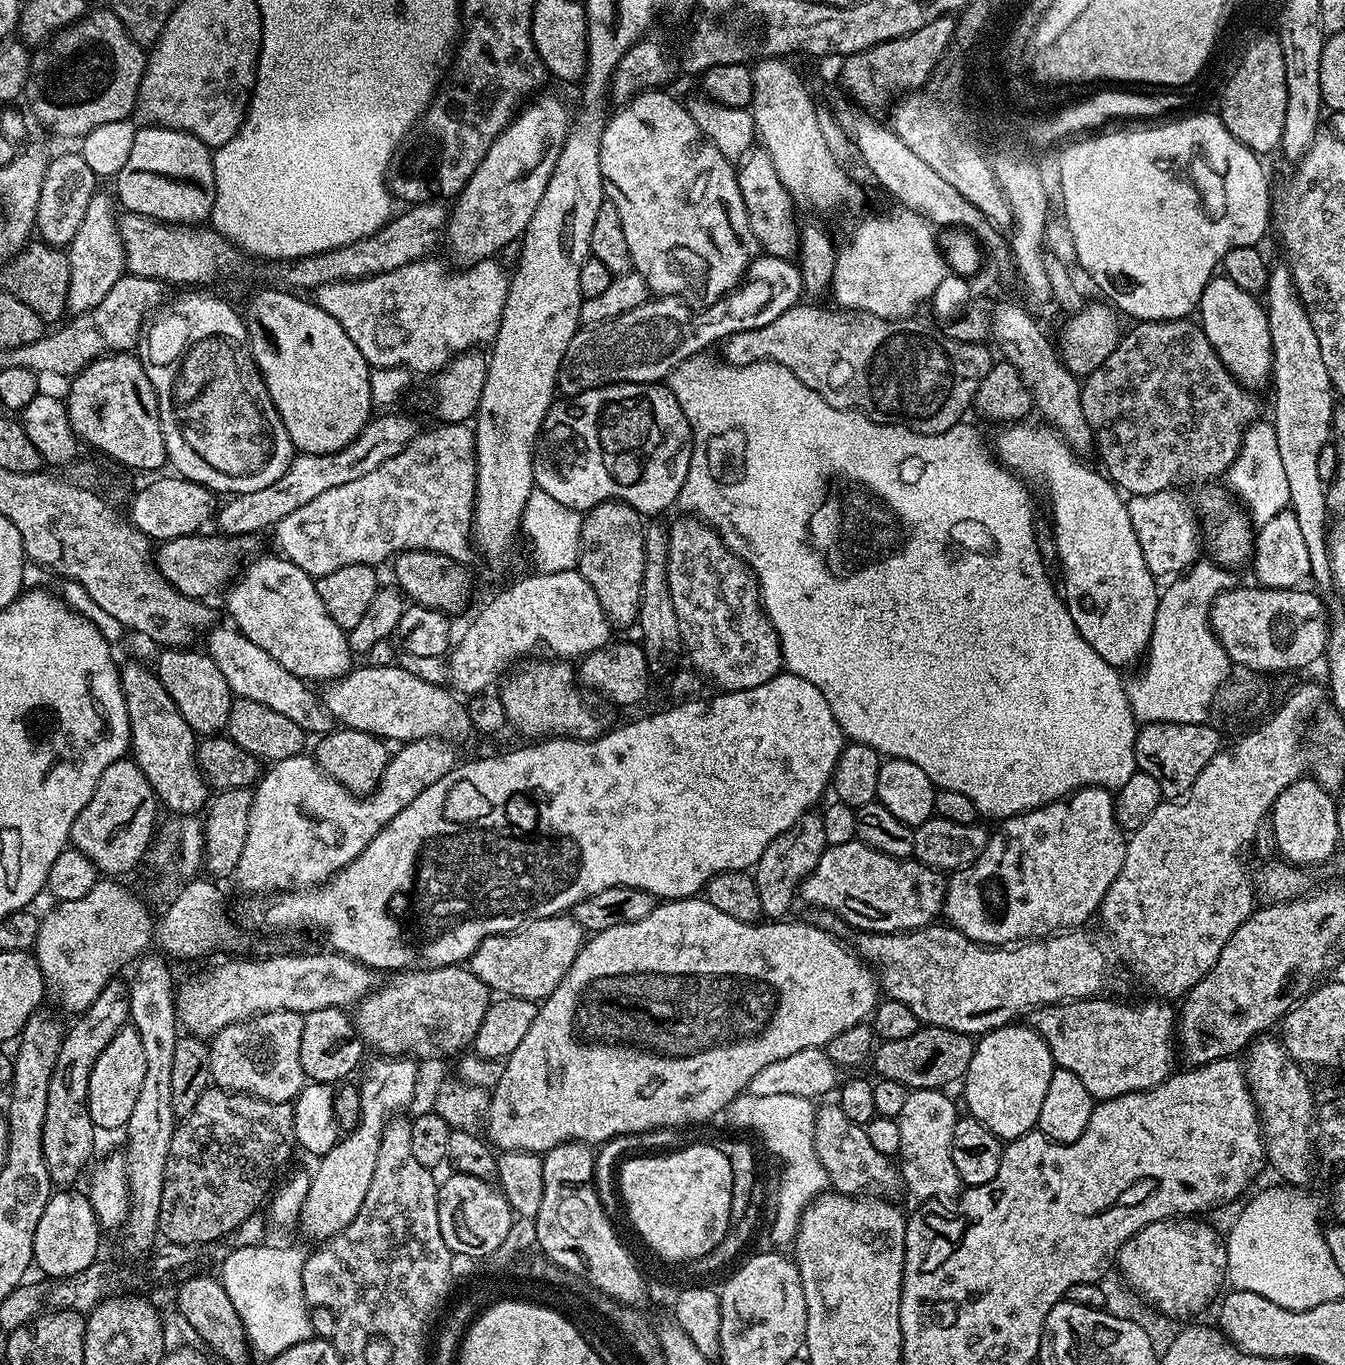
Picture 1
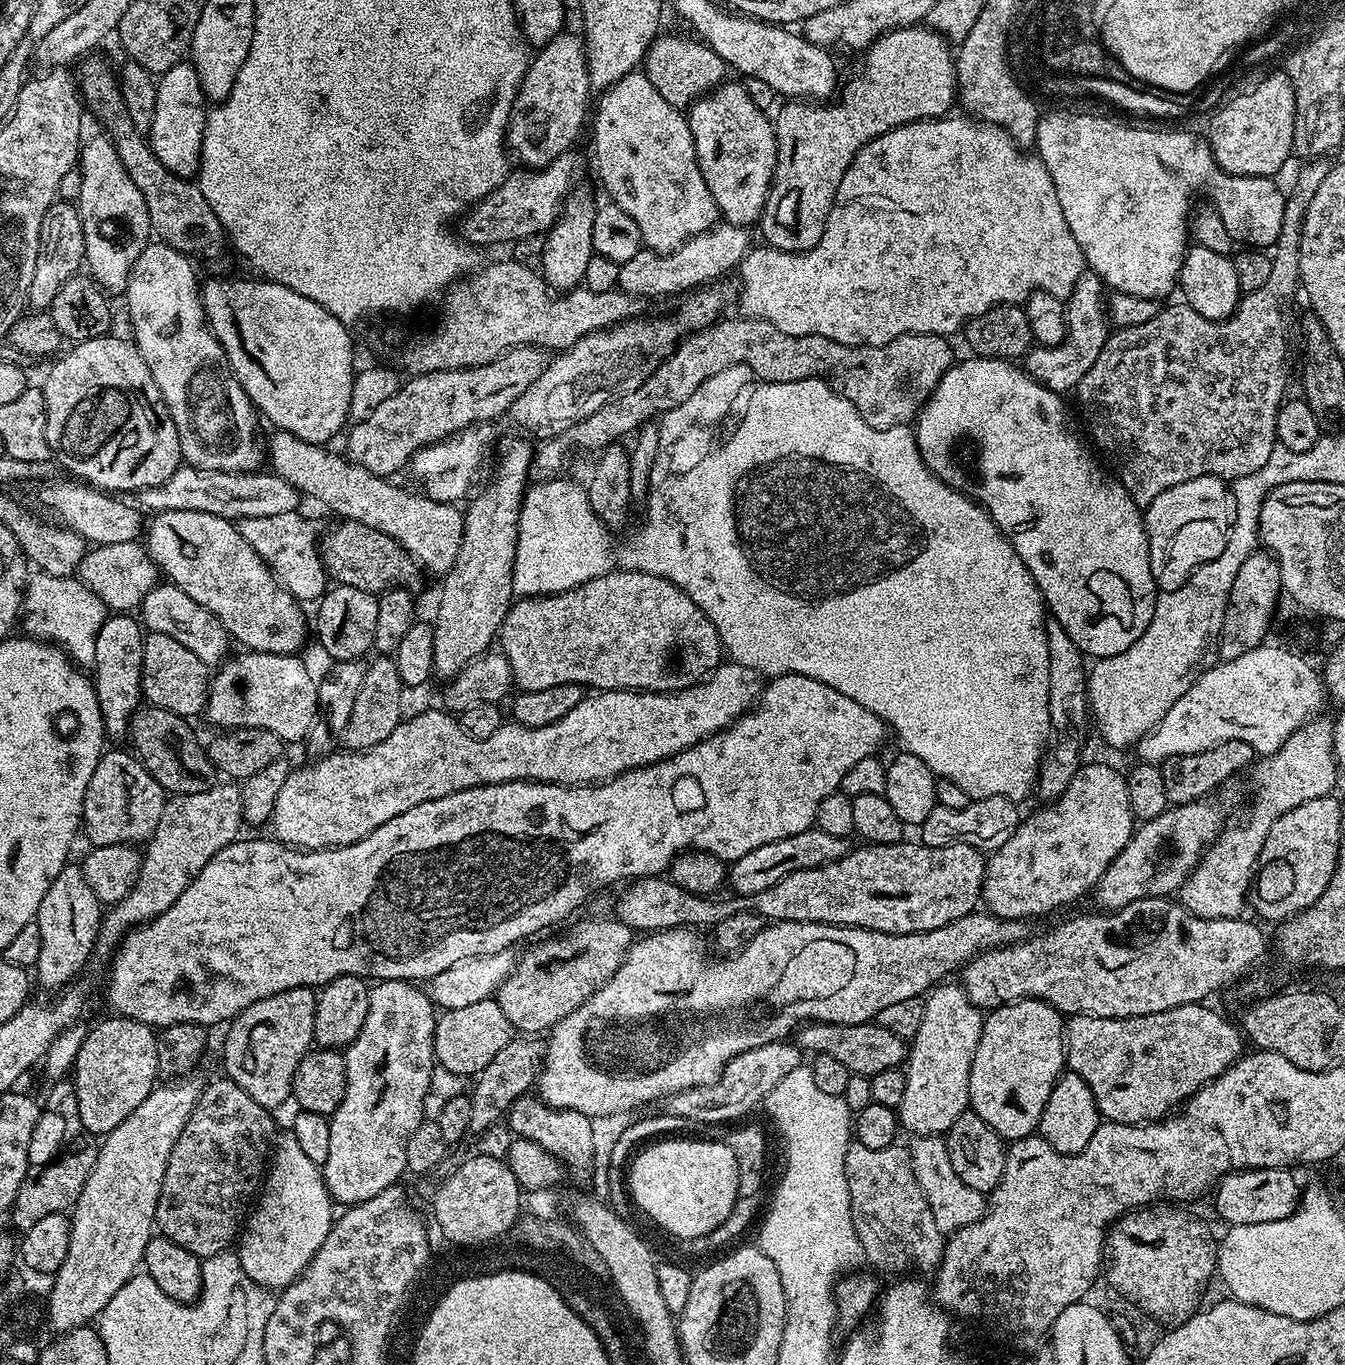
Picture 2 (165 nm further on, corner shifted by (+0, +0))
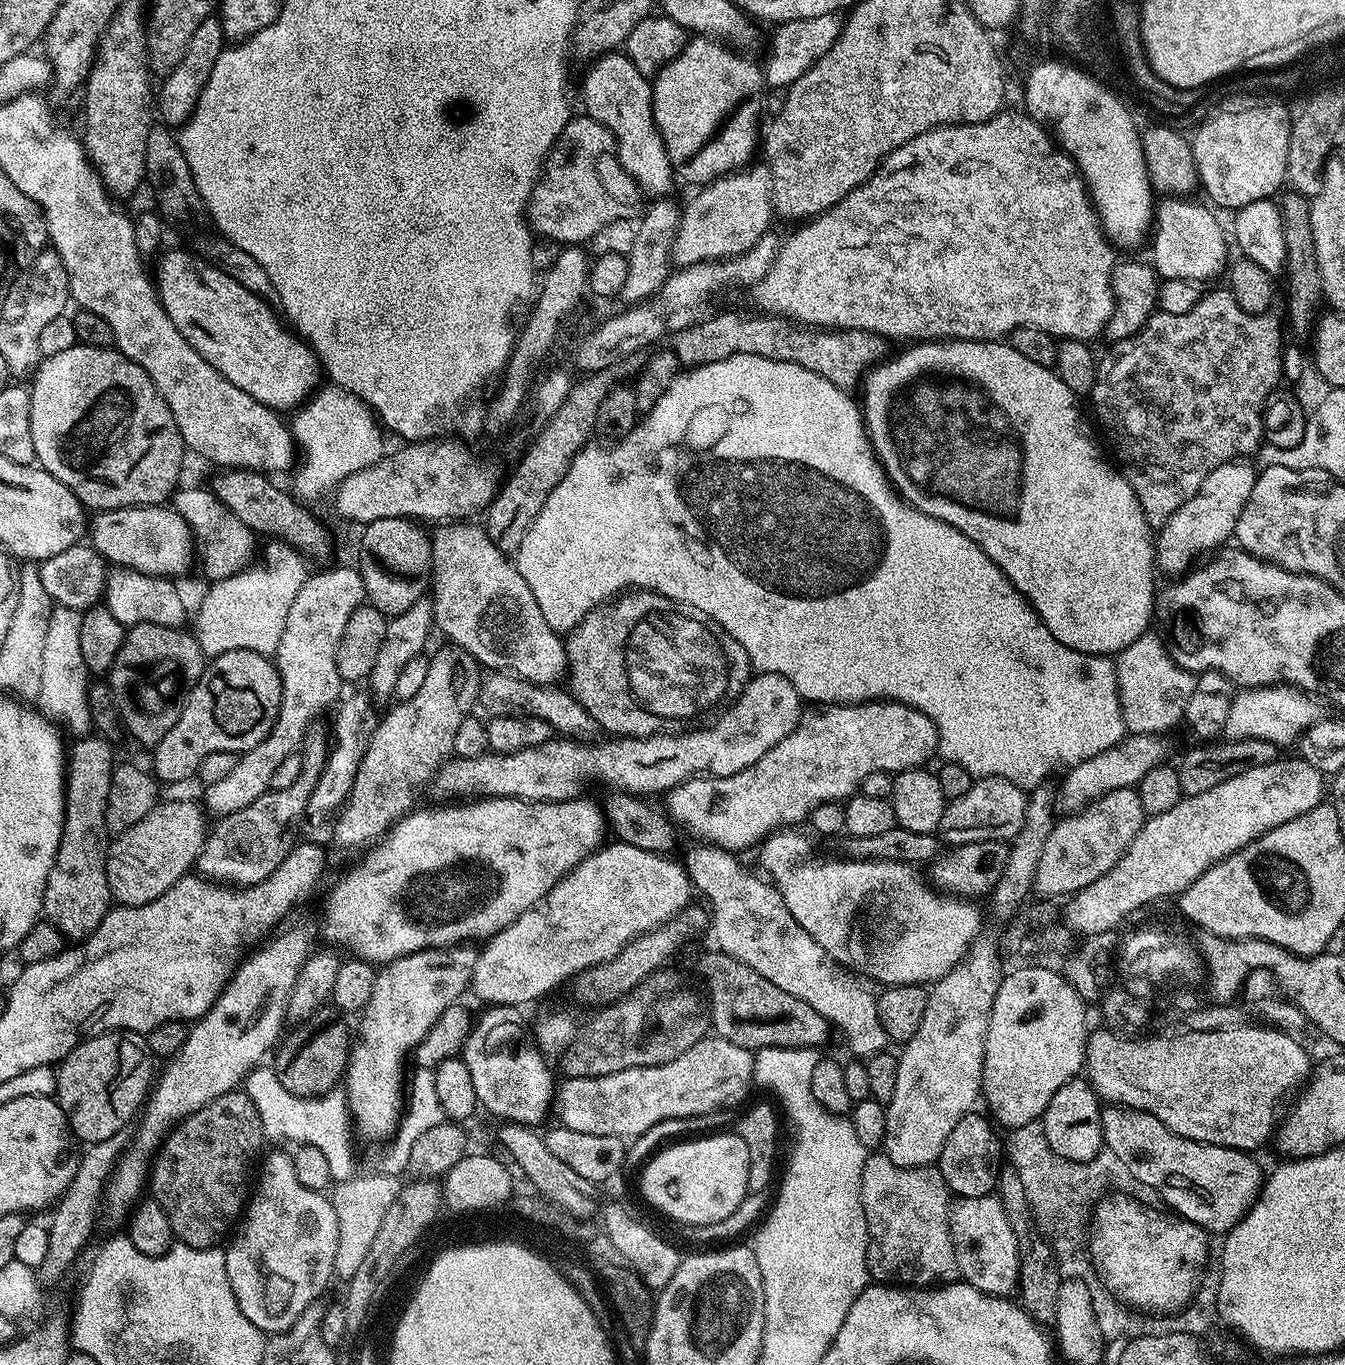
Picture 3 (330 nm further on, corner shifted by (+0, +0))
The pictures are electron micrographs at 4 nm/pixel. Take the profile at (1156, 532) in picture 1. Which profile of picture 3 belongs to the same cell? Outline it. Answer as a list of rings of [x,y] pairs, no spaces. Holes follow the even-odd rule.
[[[1244,460],[1223,463],[1212,470],[1196,494],[1180,506],[1159,529],[1154,542],[1157,569],[1169,576],[1183,575],[1195,563],[1194,558],[1216,547],[1219,549],[1222,546],[1220,544],[1230,540],[1257,475],[1255,467],[1252,468]]]

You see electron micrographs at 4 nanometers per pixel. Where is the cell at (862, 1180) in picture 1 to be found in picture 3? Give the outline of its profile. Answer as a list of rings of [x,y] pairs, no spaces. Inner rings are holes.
[[[883,1154],[869,1155],[862,1166],[862,1210],[868,1223],[869,1277],[889,1286],[943,1286],[957,1283],[961,1275],[950,1238],[949,1207],[950,1193],[939,1167],[903,1168],[894,1166],[894,1162]]]

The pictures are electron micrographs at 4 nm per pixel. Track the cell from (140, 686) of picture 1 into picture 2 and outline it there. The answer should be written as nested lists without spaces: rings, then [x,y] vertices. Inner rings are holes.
[[[112,614],[105,619],[102,630],[98,630],[98,638],[94,638],[94,662],[90,666],[90,679],[92,687],[96,690],[98,706],[102,710],[104,735],[109,741],[123,741],[127,737],[128,724],[143,699],[143,637],[143,627],[133,615]]]

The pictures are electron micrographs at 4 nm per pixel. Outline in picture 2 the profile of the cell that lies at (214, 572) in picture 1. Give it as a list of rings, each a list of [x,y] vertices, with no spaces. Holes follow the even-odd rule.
[[[135,540],[91,547],[85,551],[76,574],[79,580],[103,601],[107,609],[120,614],[139,609],[146,594],[156,588],[162,576],[160,569],[150,558],[147,547]]]

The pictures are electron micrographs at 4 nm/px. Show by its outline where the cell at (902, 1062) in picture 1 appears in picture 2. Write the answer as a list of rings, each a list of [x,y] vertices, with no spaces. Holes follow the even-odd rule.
[[[809,1022],[795,1033],[794,1043],[801,1053],[830,1054],[838,1058],[842,1066],[852,1071],[853,1076],[872,1077],[882,1074],[882,1070],[899,1068],[906,1060],[906,1040],[898,1034],[890,1034],[890,1030],[882,1030],[875,1022],[867,1024],[818,1024]]]

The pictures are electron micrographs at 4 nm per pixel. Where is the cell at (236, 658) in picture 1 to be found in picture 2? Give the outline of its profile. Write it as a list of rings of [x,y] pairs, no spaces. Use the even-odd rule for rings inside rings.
[[[170,582],[157,583],[156,588],[146,594],[138,609],[138,620],[148,632],[170,634],[174,642],[182,642],[182,646],[186,646],[190,654],[198,654],[203,664],[219,666],[229,655],[230,637],[219,618],[206,610],[206,606],[198,606],[198,602],[190,598],[190,594],[178,590],[178,586]]]

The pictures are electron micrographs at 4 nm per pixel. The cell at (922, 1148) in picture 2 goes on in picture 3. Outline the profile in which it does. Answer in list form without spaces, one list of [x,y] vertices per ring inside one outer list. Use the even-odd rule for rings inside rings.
[[[993,1194],[982,1198],[961,1196],[953,1199],[948,1210],[948,1225],[963,1283],[974,1286],[979,1292],[985,1292],[987,1296],[1011,1297],[1017,1291],[1020,1279],[1022,1244],[1012,1229],[1012,1223],[1008,1220],[1004,1207],[1000,1205],[999,1195]]]

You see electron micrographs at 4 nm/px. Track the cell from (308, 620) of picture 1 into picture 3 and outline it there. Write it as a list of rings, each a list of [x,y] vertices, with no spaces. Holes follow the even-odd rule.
[[[171,506],[109,508],[93,516],[96,517],[90,520],[90,545],[109,565],[133,568],[151,576],[177,578],[194,564],[192,532]]]

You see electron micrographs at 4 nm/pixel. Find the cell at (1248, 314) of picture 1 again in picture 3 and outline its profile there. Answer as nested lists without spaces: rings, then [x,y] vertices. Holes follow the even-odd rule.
[[[1164,198],[1154,208],[1154,235],[1150,263],[1157,277],[1169,280],[1182,278],[1205,282],[1212,280],[1220,271],[1225,271],[1229,263],[1228,244],[1220,229],[1220,220],[1207,203],[1195,204],[1192,198]],[[1208,208],[1209,209],[1208,209]],[[1212,212],[1213,213],[1212,213]],[[1156,232],[1156,237],[1155,236]]]

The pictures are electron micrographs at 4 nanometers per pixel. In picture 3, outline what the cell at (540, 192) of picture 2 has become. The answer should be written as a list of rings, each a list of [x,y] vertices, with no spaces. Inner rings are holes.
[[[573,115],[569,119],[555,148],[549,152],[532,197],[528,199],[526,215],[533,233],[537,237],[549,236],[550,239],[557,240],[560,246],[583,245],[591,241],[592,236],[602,230],[602,226],[639,217],[642,212],[642,193],[636,185],[636,179],[620,164],[620,158],[616,155],[616,137],[606,125],[599,124],[591,116],[579,115]]]

